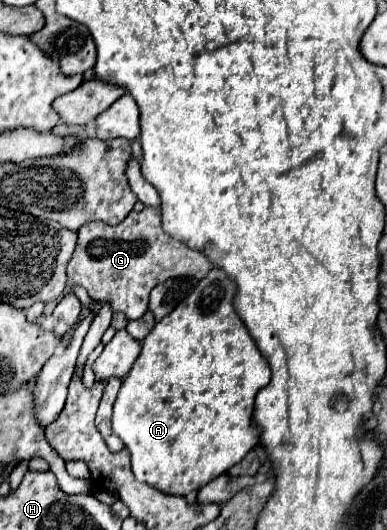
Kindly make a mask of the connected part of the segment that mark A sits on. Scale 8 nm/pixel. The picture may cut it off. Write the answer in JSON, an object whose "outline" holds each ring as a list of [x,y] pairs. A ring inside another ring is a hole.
{"outline":[[[212,268],[184,304],[178,304],[142,340],[142,352],[116,396],[112,428],[132,454],[132,472],[136,480],[164,494],[186,496],[202,488],[260,442],[260,430],[252,420],[254,396],[270,382],[270,366],[238,318],[234,294],[232,278],[222,268]]]}

